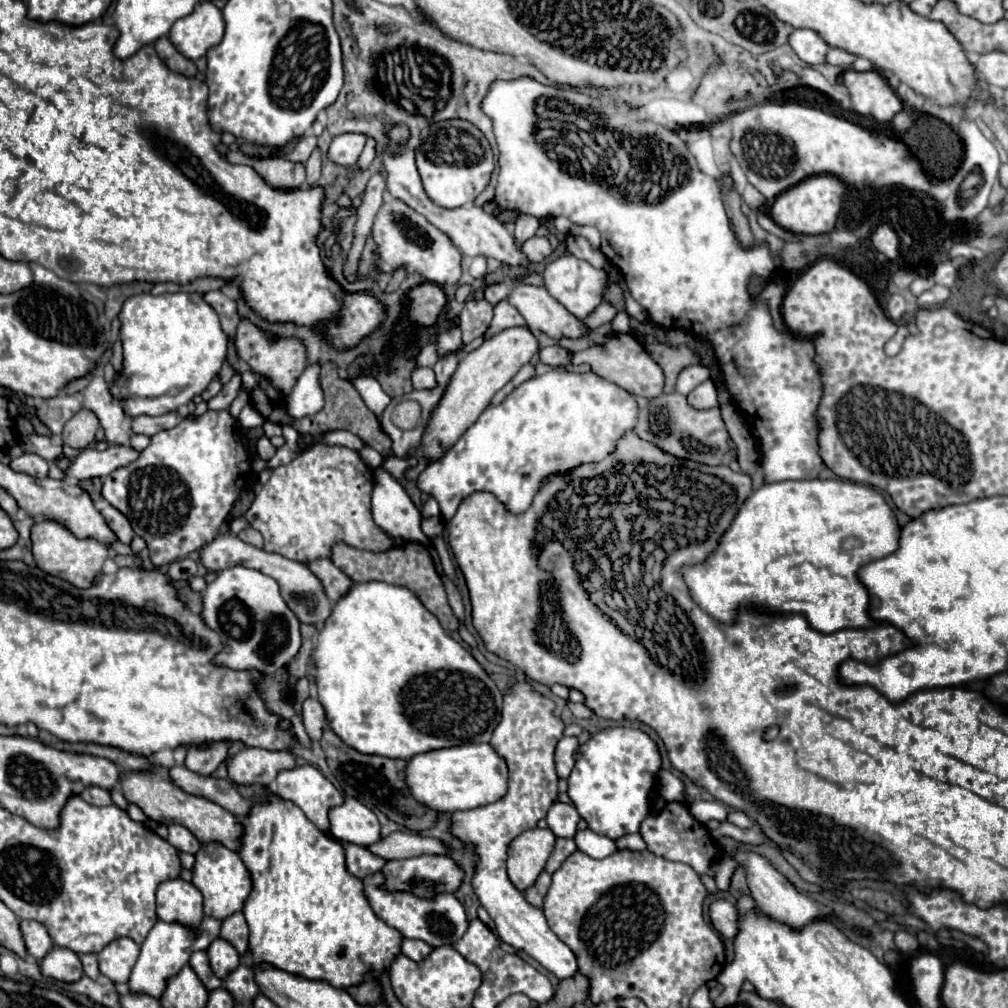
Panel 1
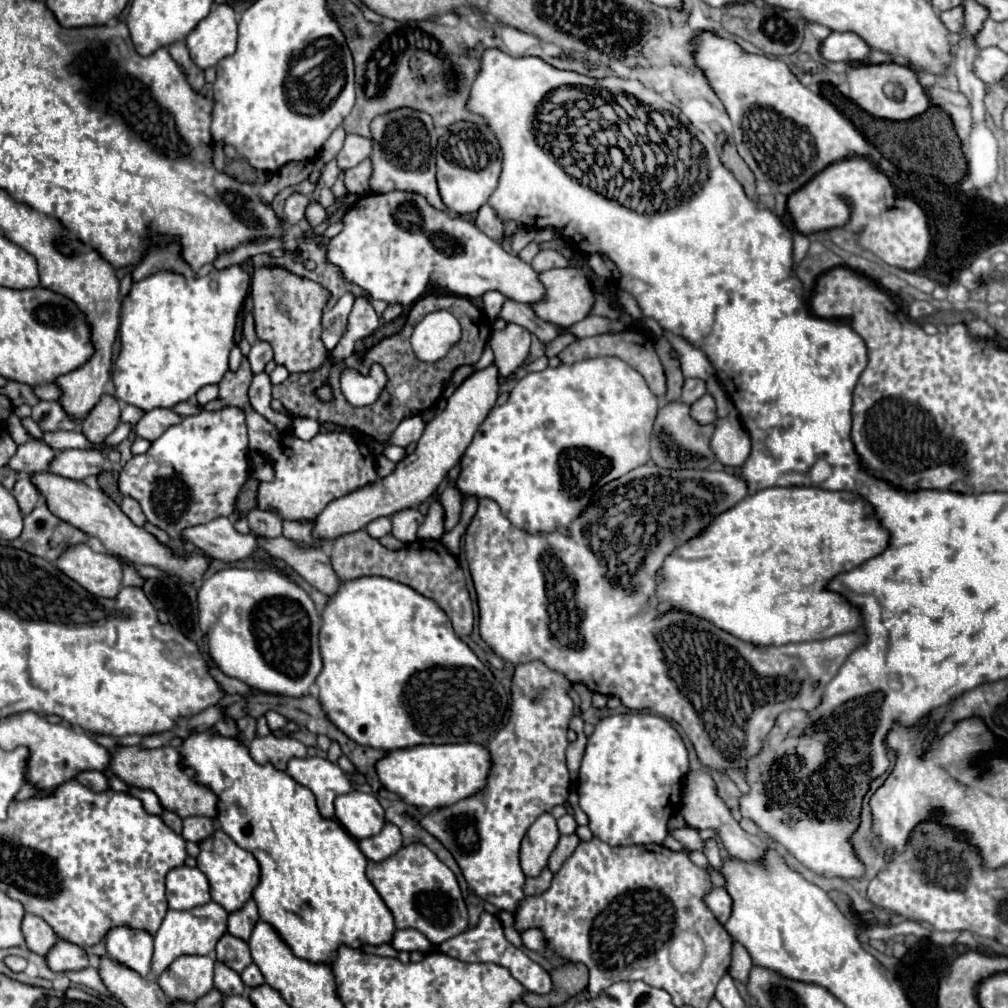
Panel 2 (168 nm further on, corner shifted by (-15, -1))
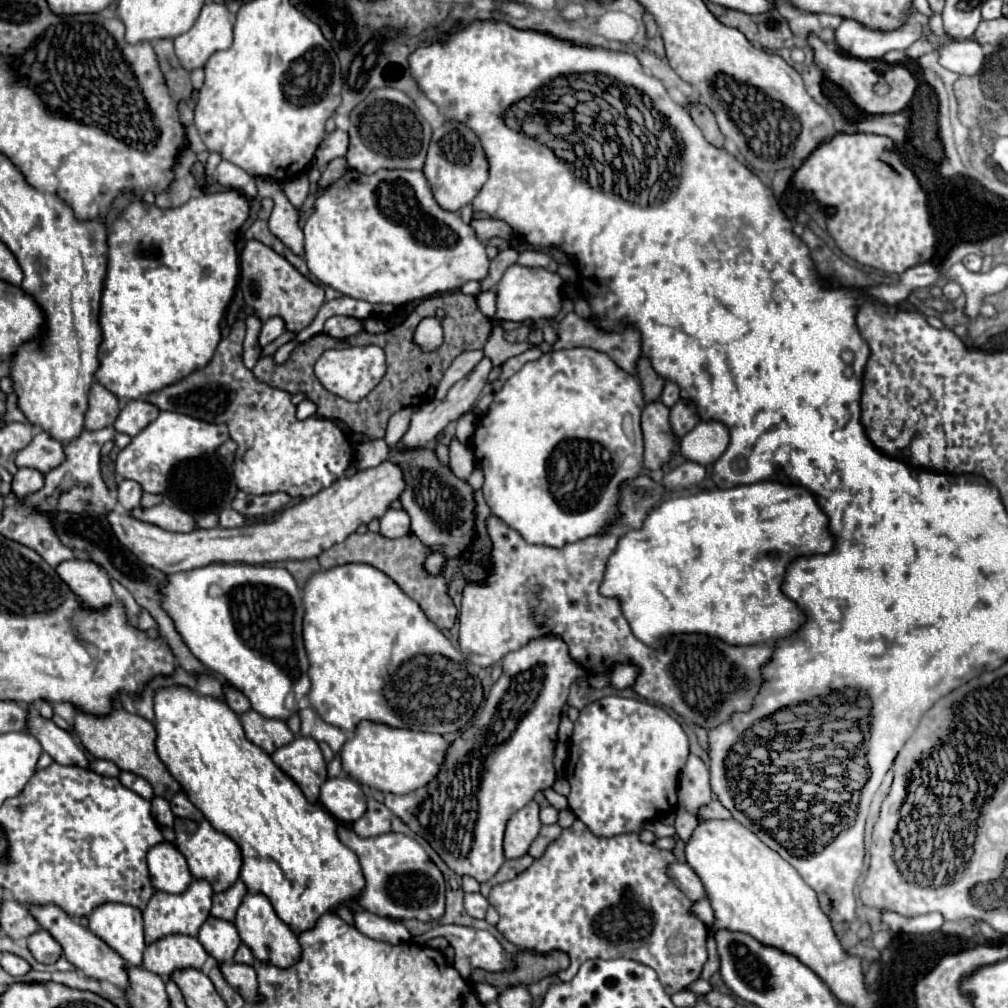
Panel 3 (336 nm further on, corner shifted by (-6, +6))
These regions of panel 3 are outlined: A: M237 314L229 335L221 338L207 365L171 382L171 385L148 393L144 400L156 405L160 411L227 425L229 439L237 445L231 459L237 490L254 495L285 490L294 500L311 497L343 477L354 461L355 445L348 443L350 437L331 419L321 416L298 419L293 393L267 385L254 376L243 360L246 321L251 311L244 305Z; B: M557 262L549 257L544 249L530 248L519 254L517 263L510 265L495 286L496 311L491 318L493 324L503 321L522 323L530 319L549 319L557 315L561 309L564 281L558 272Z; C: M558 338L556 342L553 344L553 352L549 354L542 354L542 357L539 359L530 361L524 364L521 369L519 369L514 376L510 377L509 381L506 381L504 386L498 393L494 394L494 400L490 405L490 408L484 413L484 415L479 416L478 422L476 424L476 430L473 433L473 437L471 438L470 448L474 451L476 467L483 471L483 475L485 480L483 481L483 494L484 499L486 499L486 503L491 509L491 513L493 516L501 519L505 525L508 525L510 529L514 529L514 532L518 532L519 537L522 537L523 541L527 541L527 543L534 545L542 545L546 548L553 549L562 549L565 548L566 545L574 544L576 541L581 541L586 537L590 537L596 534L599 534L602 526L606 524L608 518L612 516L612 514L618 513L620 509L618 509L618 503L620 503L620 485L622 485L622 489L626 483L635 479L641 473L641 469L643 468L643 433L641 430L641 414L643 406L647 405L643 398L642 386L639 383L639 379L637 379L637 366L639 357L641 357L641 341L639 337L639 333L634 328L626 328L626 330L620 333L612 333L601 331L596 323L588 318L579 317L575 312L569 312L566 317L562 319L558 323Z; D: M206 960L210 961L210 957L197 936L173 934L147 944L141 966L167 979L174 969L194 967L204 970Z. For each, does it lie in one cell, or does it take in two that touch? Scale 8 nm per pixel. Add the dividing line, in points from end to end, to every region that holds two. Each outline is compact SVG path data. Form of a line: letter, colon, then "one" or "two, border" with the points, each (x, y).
A: one
B: two, border (517, 262), (524, 266), (541, 267), (555, 272)
C: two, border (553, 350), (573, 347), (592, 348), (604, 354), (623, 371), (636, 376)
D: one

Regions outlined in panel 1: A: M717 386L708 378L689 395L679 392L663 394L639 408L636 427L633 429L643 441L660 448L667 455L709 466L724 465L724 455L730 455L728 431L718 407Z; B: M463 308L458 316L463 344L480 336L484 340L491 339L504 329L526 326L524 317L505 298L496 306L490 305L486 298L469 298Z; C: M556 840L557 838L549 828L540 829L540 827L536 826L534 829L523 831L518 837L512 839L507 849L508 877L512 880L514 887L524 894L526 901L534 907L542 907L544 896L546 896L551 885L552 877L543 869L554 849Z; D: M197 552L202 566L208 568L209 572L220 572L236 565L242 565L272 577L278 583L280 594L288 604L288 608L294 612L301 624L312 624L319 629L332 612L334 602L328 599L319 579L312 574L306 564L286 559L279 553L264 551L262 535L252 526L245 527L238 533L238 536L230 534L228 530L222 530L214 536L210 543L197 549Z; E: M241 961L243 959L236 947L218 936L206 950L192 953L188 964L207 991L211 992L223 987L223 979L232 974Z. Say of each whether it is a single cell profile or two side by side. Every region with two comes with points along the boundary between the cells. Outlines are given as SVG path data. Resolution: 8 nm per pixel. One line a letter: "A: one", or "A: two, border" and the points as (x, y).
A: two, border (687, 396), (686, 401), (695, 408), (717, 407)
B: two, border (493, 306), (492, 316), (483, 332), (483, 336)
C: two, border (542, 869), (531, 885), (521, 892)
D: two, border (236, 536), (254, 546), (262, 548)
E: two, border (205, 950), (211, 970), (222, 980)

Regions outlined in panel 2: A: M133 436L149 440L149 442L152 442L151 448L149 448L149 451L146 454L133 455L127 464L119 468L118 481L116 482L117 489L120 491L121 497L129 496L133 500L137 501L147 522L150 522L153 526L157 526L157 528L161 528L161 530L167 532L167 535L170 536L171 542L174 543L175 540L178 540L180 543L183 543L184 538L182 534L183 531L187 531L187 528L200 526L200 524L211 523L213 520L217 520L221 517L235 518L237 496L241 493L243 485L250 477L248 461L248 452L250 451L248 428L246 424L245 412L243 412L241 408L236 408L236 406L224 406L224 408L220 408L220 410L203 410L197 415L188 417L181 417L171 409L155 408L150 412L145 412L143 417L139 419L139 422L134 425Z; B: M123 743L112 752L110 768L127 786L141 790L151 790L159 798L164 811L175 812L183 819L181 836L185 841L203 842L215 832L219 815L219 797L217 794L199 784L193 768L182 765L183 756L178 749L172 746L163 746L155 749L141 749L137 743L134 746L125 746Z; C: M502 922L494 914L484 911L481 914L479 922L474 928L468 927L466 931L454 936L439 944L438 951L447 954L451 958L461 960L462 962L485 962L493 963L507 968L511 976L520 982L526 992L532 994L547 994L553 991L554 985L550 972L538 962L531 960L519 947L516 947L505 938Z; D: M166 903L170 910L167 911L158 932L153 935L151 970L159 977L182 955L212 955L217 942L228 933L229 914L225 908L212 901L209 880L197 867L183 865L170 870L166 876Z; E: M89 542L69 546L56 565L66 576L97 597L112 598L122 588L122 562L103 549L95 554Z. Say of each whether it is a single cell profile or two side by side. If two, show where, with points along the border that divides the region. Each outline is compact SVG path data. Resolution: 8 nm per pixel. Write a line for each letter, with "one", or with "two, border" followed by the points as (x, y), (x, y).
A: two, border (183, 417), (178, 423), (171, 425), (152, 443)
B: two, border (183, 819), (189, 815), (203, 815), (210, 817), (216, 822)
C: one
D: two, border (211, 901), (209, 900), (197, 907), (185, 910), (170, 910)
E: one

